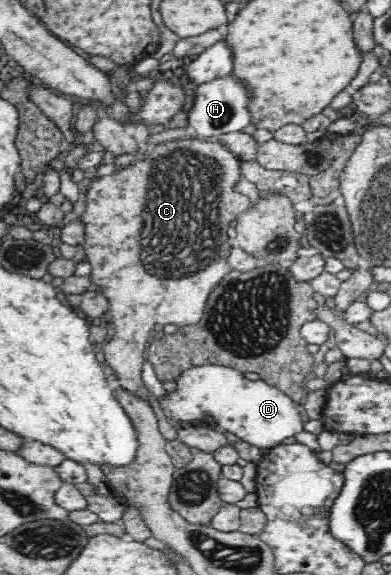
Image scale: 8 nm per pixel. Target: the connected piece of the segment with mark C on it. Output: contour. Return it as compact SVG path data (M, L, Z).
M197 138L175 139L173 142L163 142L155 146L154 151L150 155L142 155L142 159L135 159L135 164L123 170L114 172L105 177L99 177L91 180L88 190L88 198L85 212L82 215L81 221L85 225L85 242L82 243L83 249L86 253L86 261L91 265L90 280L91 284L97 286L97 292L103 294L108 301L109 321L113 322L115 335L102 344L102 352L105 357L105 364L110 365L115 371L115 375L119 378L120 388L134 392L137 396L143 399L149 396L149 390L144 386L141 378L143 366L143 354L147 349L145 342L149 338L149 331L154 328L156 324L166 326L173 324L179 327L189 327L197 324L202 320L203 314L206 312L207 302L211 291L219 285L219 282L231 272L228 266L228 256L235 245L234 240L229 238L227 231L231 220L235 220L242 212L249 208L249 197L243 193L239 193L235 189L236 184L242 176L241 169L242 161L237 158L227 146L220 140L211 140Z

